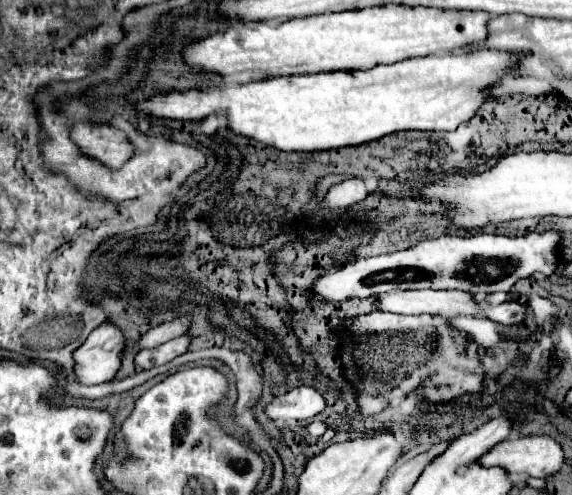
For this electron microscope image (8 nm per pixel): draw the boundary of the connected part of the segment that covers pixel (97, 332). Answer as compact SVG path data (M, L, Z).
M101 324L73 352L75 382L83 386L109 382L121 366L123 334L113 324Z

